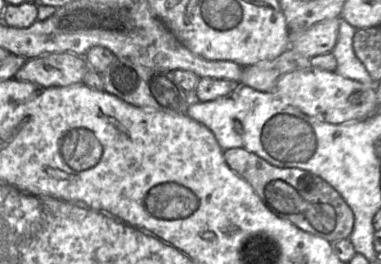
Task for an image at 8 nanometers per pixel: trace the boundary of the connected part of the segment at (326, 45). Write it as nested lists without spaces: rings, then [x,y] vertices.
[[[339,18],[316,23],[294,38],[290,47],[307,58],[329,53],[336,45],[339,25]]]

